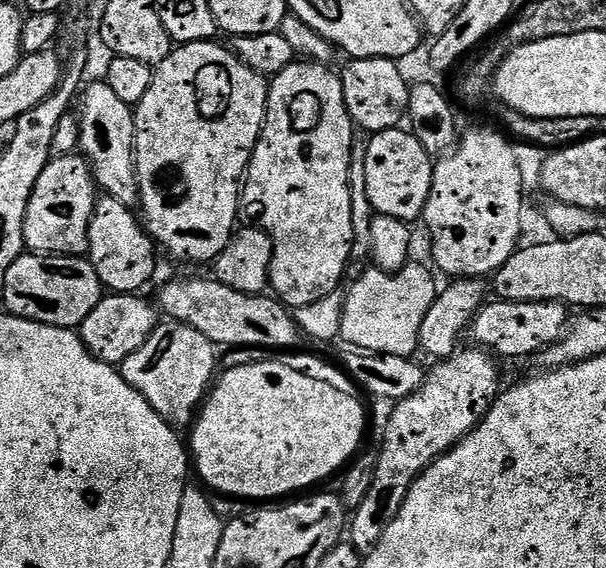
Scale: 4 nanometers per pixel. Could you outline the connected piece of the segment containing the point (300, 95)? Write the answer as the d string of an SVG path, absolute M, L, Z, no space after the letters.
M296 62L290 64L281 74L277 74L271 81L267 90L267 116L263 120L263 132L251 155L251 164L247 168L245 183L241 188L241 208L248 216L248 221L258 222L262 231L271 239L271 283L270 291L288 309L304 308L313 302L321 302L329 294L339 292L339 283L343 280L343 271L353 257L355 231L353 230L353 206L351 205L351 183L349 182L349 166L351 165L351 144L353 137L353 123L349 110L346 109L345 94L342 90L340 77L331 73L323 62Z

